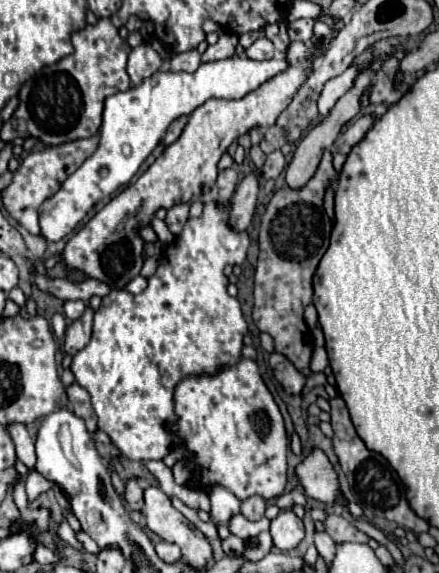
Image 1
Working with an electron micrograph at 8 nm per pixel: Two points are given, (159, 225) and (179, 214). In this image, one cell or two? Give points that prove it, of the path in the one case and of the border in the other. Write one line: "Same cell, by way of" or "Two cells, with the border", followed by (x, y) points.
Two cells, with the border (165, 220), (167, 223), (167, 227), (169, 227), (169, 231), (171, 231), (171, 233), (173, 233), (173, 235), (176, 236)

